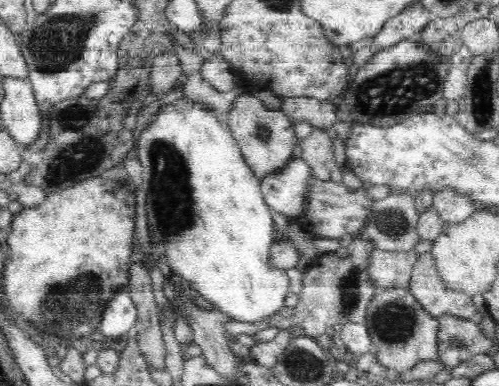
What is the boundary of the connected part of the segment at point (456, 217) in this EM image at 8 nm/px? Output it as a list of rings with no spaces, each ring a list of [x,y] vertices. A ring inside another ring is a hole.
[[[448,188],[434,195],[432,209],[439,214],[444,223],[461,223],[469,219],[478,207],[468,195],[457,194],[455,190]]]

